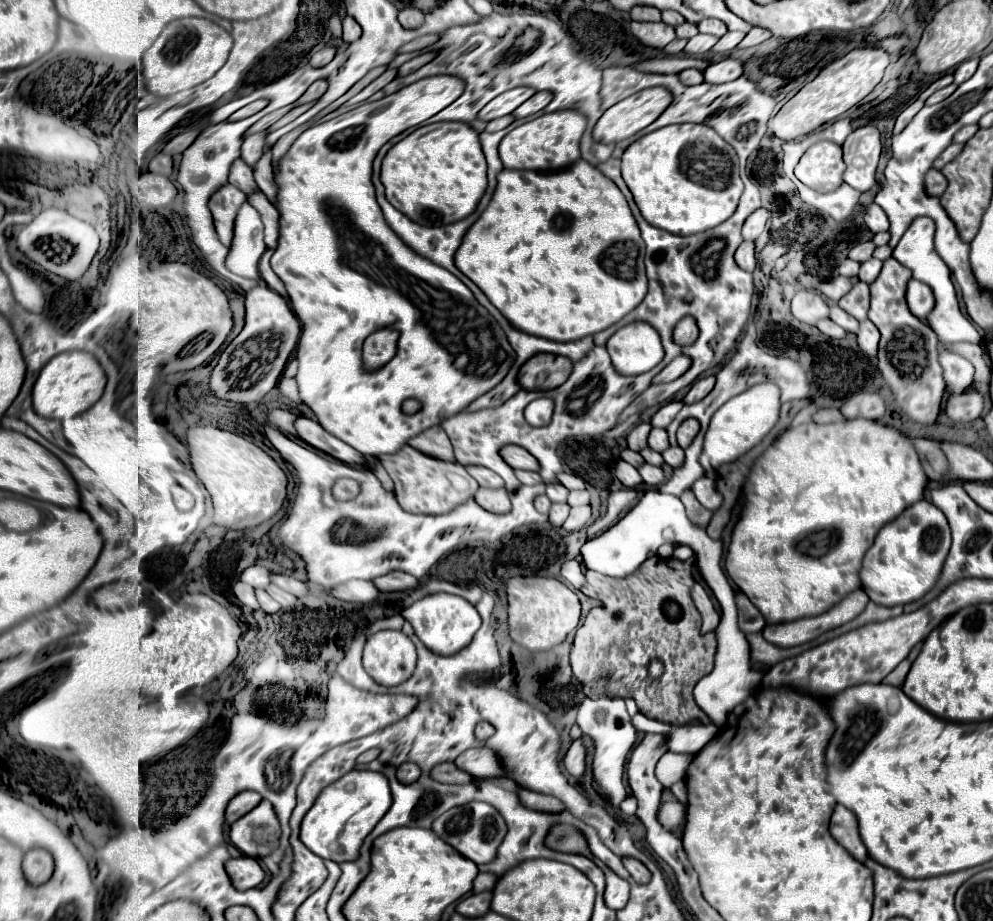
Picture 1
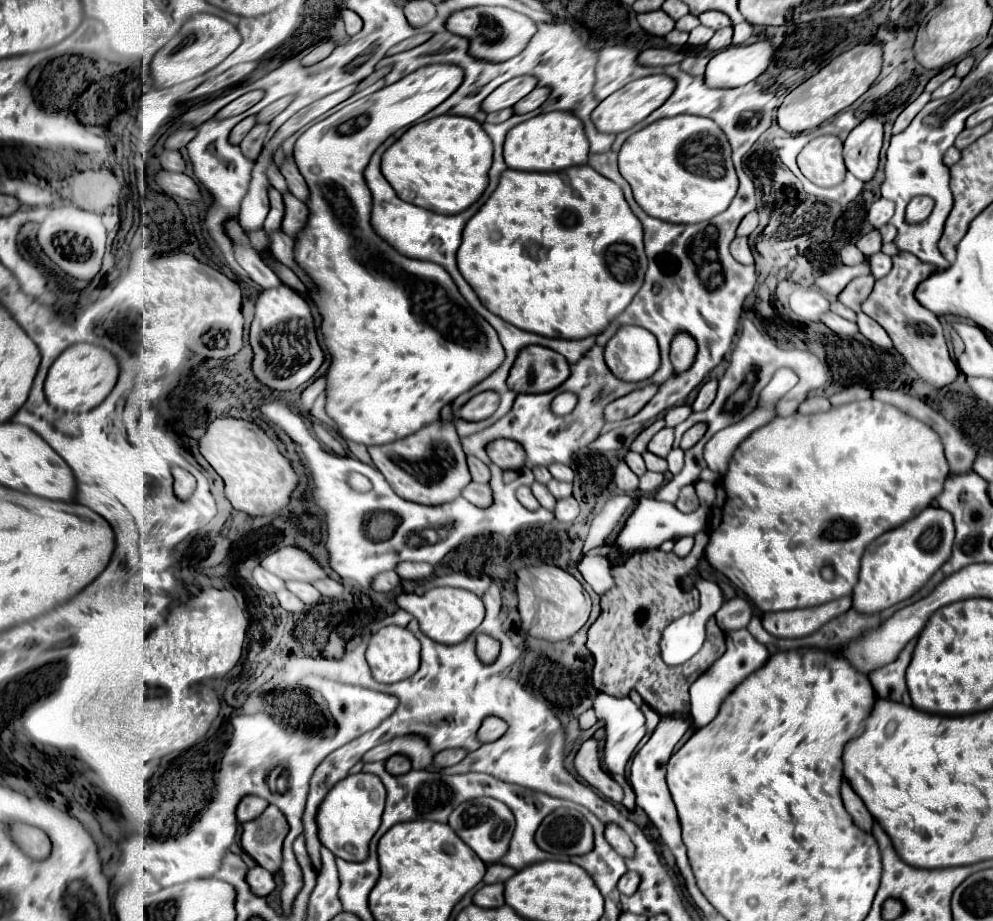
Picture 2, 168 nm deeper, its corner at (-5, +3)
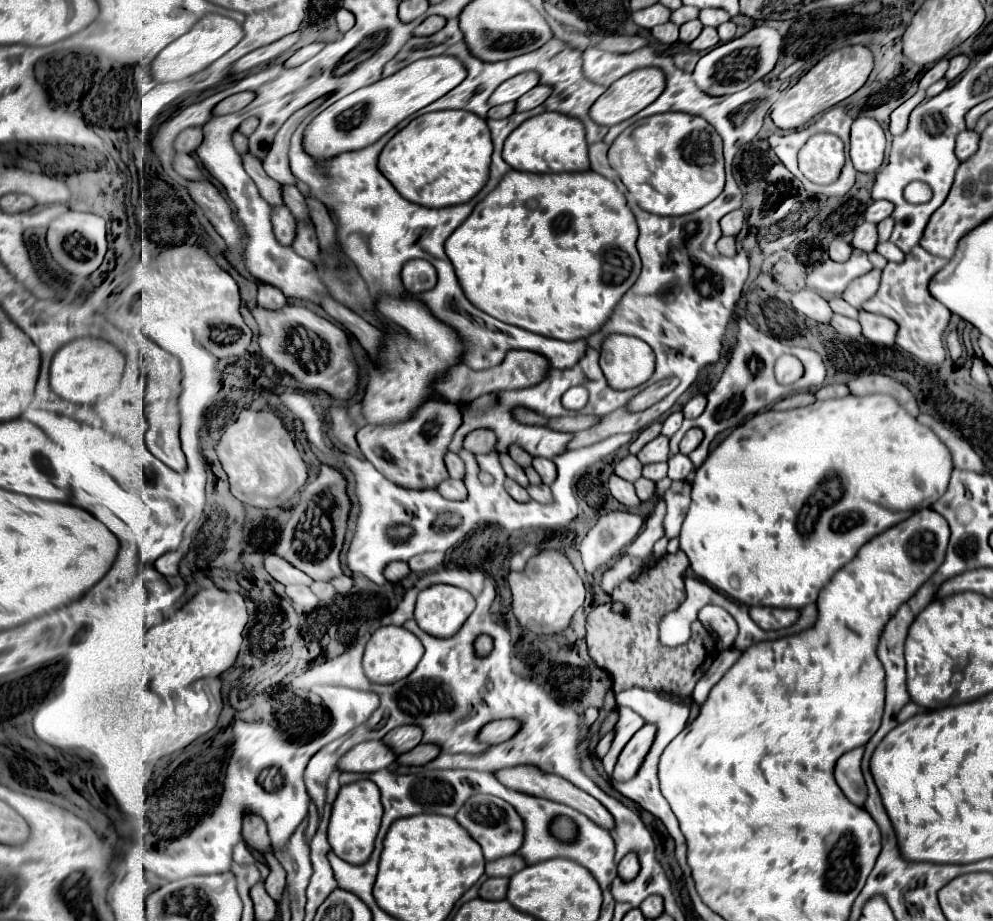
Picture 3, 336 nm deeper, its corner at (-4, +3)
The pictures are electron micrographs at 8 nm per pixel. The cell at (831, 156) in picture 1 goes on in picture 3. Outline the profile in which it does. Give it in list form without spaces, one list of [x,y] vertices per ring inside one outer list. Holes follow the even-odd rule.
[[[816,133],[798,153],[800,171],[818,185],[834,183],[844,167],[844,143],[836,135]]]

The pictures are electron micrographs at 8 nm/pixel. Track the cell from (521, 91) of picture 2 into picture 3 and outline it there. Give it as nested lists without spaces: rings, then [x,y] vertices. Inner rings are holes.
[[[528,71],[528,73],[520,73],[516,77],[510,77],[506,79],[488,99],[490,107],[494,105],[502,105],[502,103],[508,103],[508,101],[518,101],[526,91],[530,91],[532,87],[538,85],[538,79],[540,75],[534,73],[534,71]]]

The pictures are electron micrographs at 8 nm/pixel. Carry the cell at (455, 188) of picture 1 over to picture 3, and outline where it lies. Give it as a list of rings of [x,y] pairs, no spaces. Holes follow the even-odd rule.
[[[434,111],[412,119],[380,153],[380,171],[396,191],[424,207],[470,201],[488,181],[492,141],[486,119],[468,111]]]

